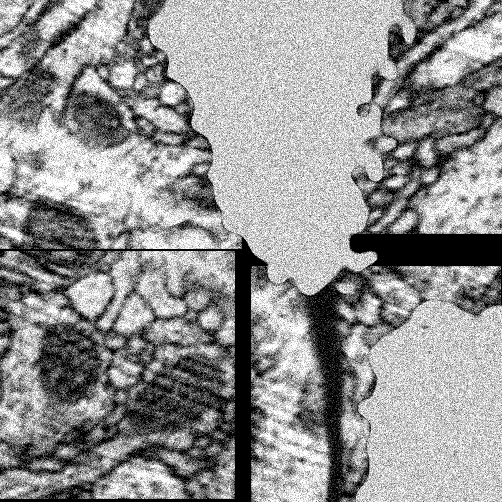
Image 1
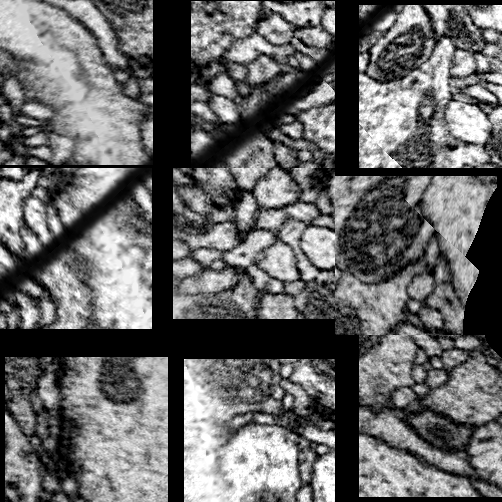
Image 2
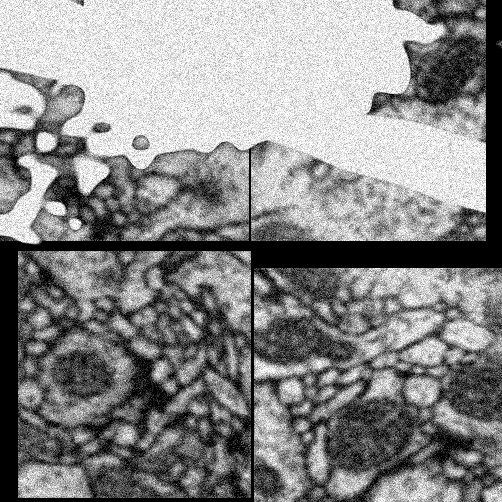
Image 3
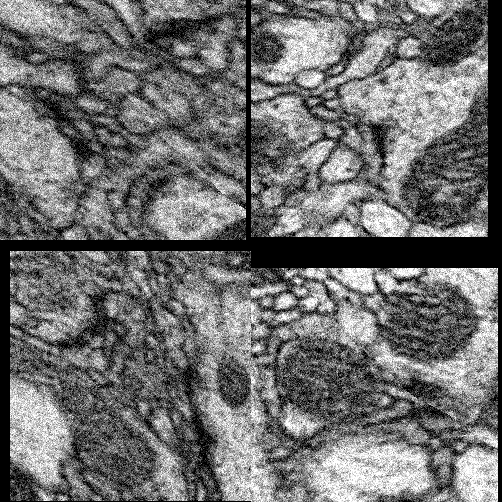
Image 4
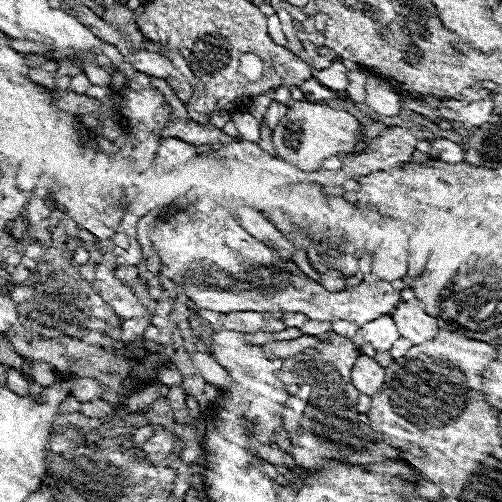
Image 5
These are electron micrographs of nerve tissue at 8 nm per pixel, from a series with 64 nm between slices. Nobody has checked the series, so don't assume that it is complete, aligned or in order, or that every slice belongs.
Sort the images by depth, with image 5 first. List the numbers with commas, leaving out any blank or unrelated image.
5, 3, 4, 2, 1

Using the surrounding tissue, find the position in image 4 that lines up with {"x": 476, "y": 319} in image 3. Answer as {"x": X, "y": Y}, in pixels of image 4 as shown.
{"x": 391, "y": 199}

